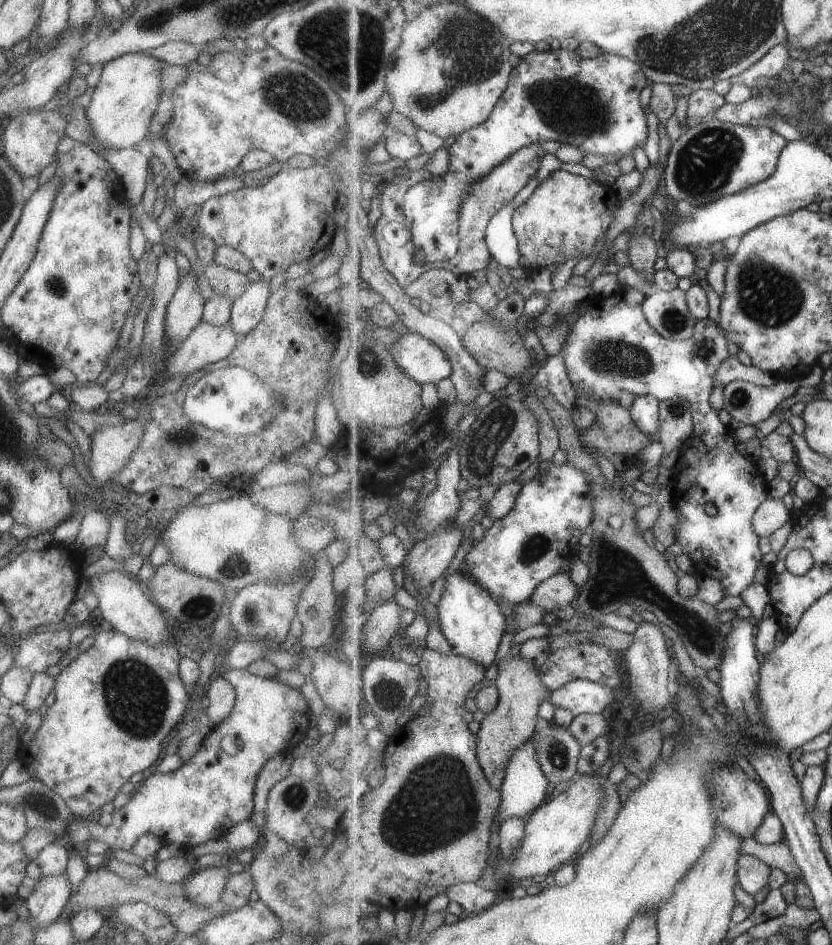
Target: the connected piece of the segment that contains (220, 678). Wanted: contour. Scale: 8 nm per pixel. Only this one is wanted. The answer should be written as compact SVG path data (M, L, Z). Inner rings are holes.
M223 671L215 675L206 687L206 712L213 726L221 723L233 709L236 693Z

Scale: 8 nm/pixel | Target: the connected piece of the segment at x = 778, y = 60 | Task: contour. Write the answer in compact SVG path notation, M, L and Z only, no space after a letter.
M778 44L758 64L752 66L744 74L734 77L732 82L756 88L757 80L760 77L779 75L792 60L790 49L787 48L787 45Z

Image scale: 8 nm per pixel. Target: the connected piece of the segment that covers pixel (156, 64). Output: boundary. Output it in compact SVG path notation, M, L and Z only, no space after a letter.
M140 51L123 54L104 65L90 104L85 108L93 126L95 143L99 144L94 150L99 155L103 156L108 149L132 147L151 134L152 116L162 98L162 68L165 64L160 58Z

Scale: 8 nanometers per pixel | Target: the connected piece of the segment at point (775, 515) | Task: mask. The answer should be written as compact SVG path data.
M770 497L761 508L758 509L754 519L754 526L757 533L762 537L772 536L778 532L786 522L794 519L793 510L784 504L782 500Z

